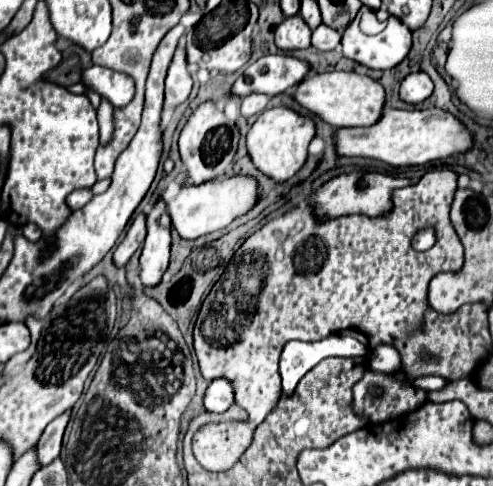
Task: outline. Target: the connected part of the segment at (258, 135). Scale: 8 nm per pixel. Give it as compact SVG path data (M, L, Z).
M276 106L264 110L256 122L252 124L246 144L248 144L248 154L252 156L252 162L256 168L276 182L284 182L292 178L306 162L308 158L308 144L316 134L316 124L310 116L298 114L292 108L286 106Z

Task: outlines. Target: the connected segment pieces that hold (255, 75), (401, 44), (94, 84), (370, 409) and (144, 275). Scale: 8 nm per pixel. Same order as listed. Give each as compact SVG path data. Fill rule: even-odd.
M284 54L262 56L244 70L244 74L236 80L232 92L238 94L240 98L254 92L276 96L292 86L298 86L310 74L310 70L312 70L310 62L298 60L294 56ZM262 66L266 66L268 72L260 72Z
M356 16L342 34L344 56L352 58L374 70L388 70L402 62L410 52L412 36L410 30L396 18L390 16L390 24L376 36L366 36L358 28L360 16Z
M90 66L82 72L80 82L100 96L106 96L116 108L126 106L134 94L134 82L128 74L114 72L104 66Z
M366 370L364 378L354 386L354 410L370 418L372 424L408 414L422 406L424 400L424 390L406 386L392 376L376 374L372 370ZM372 386L380 390L380 396L370 396Z
M160 200L148 214L148 236L140 256L140 280L144 288L154 288L162 282L162 276L170 262L170 218L166 214L166 204Z

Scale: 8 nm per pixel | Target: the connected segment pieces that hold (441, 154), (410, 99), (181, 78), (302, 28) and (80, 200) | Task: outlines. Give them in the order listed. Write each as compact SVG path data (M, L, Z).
M386 108L380 122L368 128L338 128L336 130L336 152L338 156L364 156L376 158L390 166L420 166L434 160L464 154L472 148L472 132L448 110L426 108L426 110L392 110Z
M414 72L408 74L402 84L400 84L400 98L408 104L418 104L422 100L426 100L434 90L434 84L430 80L430 76L426 72Z
M180 44L174 52L172 64L168 68L166 76L166 100L164 100L164 112L172 112L178 104L182 104L192 90L192 76L186 68L186 50Z
M296 14L292 18L284 18L276 26L276 46L284 52L308 48L310 46L310 34L312 34L312 30L300 18L300 14Z
M74 190L72 194L68 194L66 204L68 204L68 208L78 210L78 208L82 208L90 198L92 198L92 190Z

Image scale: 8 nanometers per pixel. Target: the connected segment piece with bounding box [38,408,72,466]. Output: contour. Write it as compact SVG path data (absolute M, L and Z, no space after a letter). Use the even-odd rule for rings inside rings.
M68 408L64 414L56 416L44 430L40 442L38 442L38 458L40 458L40 466L48 466L62 450L62 436L66 430L66 424L70 420L72 408Z

